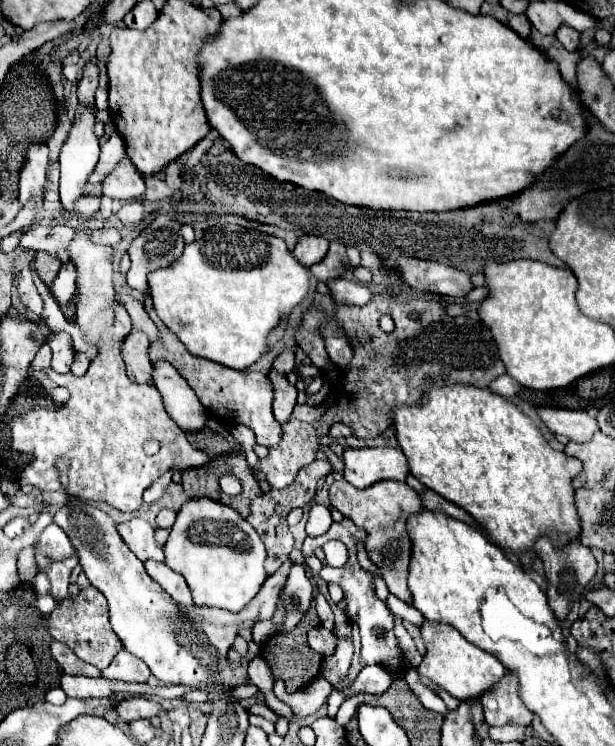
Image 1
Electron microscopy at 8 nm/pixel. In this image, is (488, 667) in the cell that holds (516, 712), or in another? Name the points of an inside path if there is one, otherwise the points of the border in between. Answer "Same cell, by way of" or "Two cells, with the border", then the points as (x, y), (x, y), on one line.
Two cells, with the border (479, 701), (479, 699), (483, 697), (485, 693), (488, 693), (488, 690), (493, 690), (495, 685), (499, 685), (499, 683), (503, 681), (507, 671)

